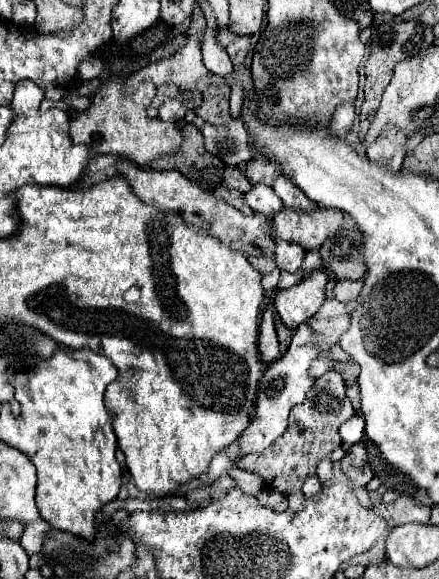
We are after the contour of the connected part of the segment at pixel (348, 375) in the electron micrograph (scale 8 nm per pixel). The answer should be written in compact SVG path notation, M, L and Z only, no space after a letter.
M347 361L347 363L333 363L333 369L341 373L345 385L357 385L359 367L357 367L353 361Z

